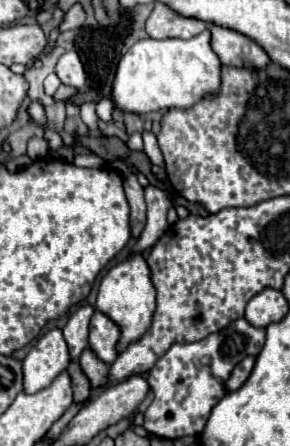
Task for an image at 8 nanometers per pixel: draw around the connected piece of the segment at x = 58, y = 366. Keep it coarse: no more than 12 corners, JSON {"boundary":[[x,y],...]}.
{"boundary":[[60,328],[26,354],[24,392],[34,394],[70,364]]}

